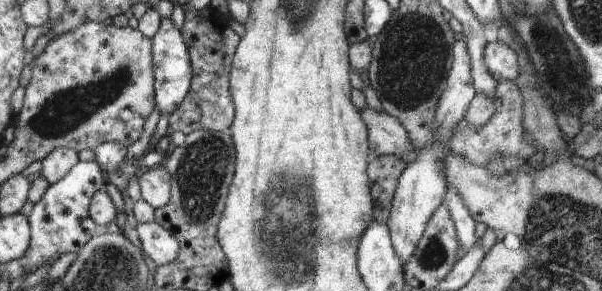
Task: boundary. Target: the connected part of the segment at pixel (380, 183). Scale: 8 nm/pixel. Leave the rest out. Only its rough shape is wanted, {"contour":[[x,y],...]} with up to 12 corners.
{"contour":[[373,157],[370,170],[374,221],[390,218],[398,179],[406,163]]}

